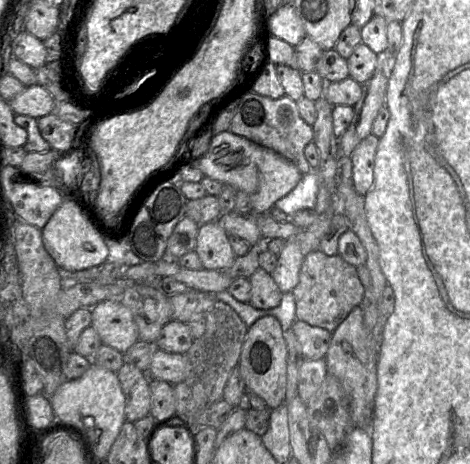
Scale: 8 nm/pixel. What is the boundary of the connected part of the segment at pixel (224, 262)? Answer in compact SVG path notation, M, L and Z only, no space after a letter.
M218 221L199 226L194 251L198 254L203 268L226 270L236 258L228 240L228 233Z

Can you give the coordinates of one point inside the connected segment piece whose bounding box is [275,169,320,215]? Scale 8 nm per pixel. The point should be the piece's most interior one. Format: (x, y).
(304, 195)

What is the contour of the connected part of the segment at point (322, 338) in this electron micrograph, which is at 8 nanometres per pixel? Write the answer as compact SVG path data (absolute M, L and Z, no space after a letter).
M298 319L293 323L291 330L301 345L304 359L319 360L325 358L331 343L332 332L311 326Z

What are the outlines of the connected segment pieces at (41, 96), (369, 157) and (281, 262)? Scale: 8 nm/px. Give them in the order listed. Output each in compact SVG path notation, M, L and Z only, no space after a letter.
M40 85L26 87L25 90L9 101L15 115L30 116L39 119L49 115L56 107L52 95Z
M371 133L351 153L353 187L362 196L366 196L374 181L378 142L378 136Z
M295 238L286 240L272 273L272 277L282 293L291 292L297 286L304 259L305 256L297 240Z

